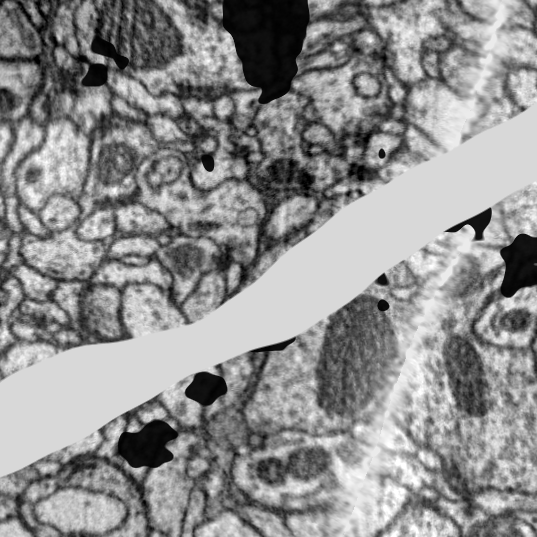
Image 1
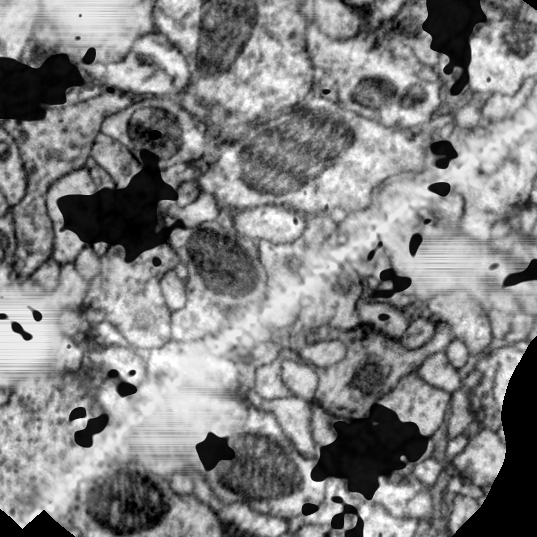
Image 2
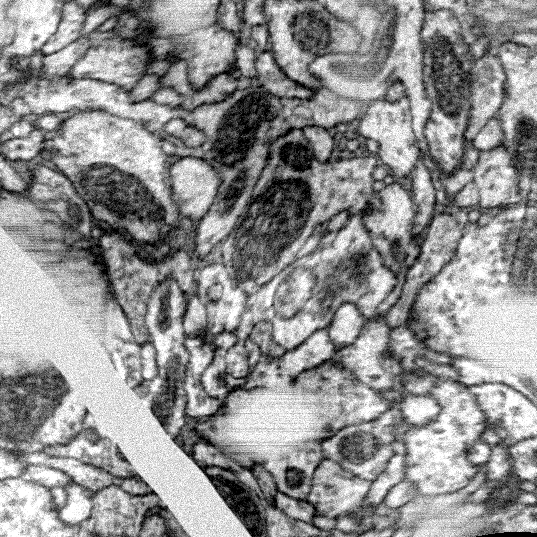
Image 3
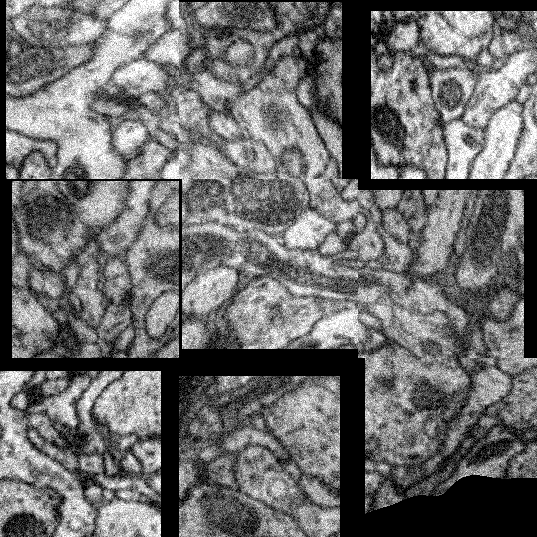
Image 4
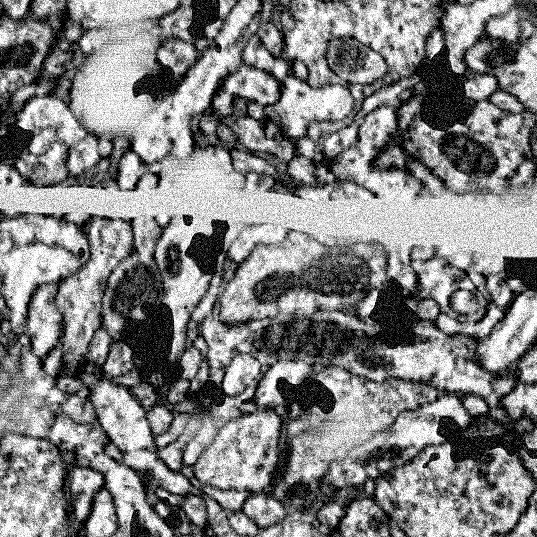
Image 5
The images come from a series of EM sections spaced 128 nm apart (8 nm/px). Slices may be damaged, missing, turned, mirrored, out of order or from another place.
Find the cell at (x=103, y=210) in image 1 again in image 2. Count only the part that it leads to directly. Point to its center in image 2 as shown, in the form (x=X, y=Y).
(x=420, y=330)

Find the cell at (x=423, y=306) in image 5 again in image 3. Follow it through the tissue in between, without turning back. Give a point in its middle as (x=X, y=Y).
(x=226, y=341)

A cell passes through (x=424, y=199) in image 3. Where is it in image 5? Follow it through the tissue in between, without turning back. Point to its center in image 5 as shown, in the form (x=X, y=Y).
(x=254, y=84)

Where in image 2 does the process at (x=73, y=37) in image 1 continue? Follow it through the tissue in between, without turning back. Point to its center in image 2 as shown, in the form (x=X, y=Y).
(x=333, y=508)

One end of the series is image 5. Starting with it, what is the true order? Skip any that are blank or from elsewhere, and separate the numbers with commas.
5, 4, 3, 2, 1

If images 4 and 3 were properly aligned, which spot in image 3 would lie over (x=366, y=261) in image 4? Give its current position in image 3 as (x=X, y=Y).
(x=197, y=369)

